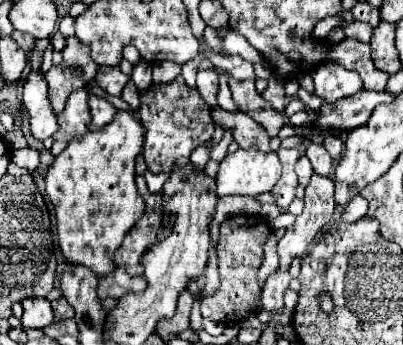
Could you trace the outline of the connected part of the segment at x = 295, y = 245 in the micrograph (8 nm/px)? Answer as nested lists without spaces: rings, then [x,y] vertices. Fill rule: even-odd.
[[[314,173],[306,187],[302,215],[296,217],[294,225],[288,227],[284,237],[278,241],[280,269],[288,269],[294,257],[308,251],[316,233],[320,233],[330,223],[334,207],[334,181]]]

